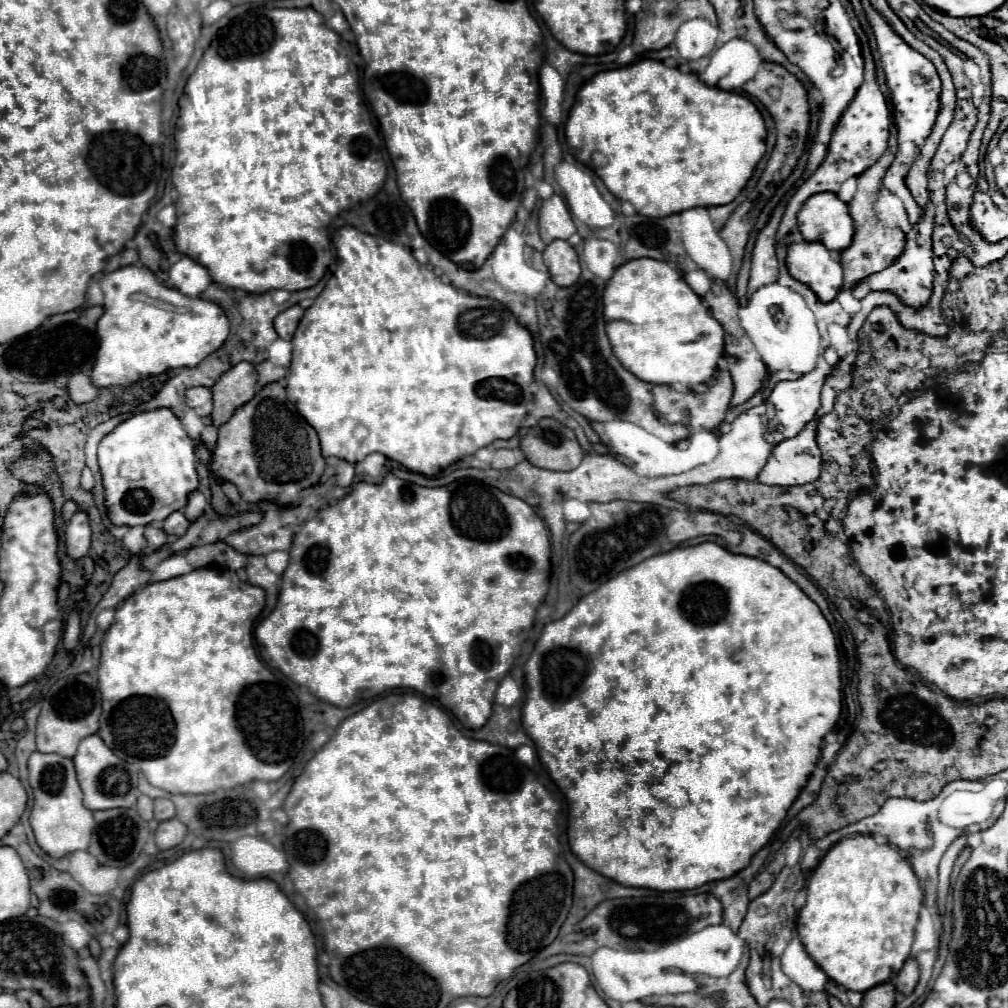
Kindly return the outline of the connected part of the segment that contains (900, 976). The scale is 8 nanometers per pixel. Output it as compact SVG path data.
M908 957L902 969L892 977L892 983L902 995L910 995L918 983L918 963L914 957Z

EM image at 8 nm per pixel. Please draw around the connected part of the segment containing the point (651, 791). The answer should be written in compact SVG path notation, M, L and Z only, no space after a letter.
M700 543L654 555L602 583L596 591L584 595L562 619L544 627L524 671L526 701L522 727L534 741L540 763L568 799L570 849L586 867L624 887L686 891L742 871L752 855L773 839L820 757L824 735L836 725L842 711L836 639L818 605L776 567L768 567L760 559L734 555L718 543Z

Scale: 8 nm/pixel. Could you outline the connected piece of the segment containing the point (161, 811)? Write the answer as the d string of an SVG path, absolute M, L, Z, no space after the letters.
M156 799L154 801L154 819L156 821L172 819L174 815L176 815L176 809L174 809L172 801L168 801L168 799Z

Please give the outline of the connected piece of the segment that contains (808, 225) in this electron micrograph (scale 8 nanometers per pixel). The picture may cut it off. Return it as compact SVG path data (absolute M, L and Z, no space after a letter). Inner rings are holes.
M816 193L806 199L798 213L798 225L804 241L822 241L828 251L842 253L854 237L848 205L834 193Z

